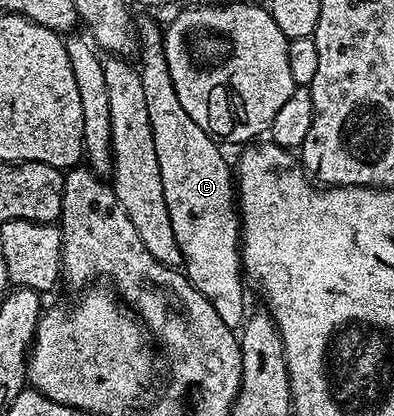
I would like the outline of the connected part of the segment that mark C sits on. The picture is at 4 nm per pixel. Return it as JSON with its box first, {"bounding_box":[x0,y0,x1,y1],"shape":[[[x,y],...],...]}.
{"bounding_box":[138,19,246,328],"shape":[[[152,19],[146,20],[141,27],[138,27],[138,70],[142,81],[142,94],[146,96],[146,113],[150,113],[150,125],[154,137],[154,149],[158,153],[158,165],[162,173],[162,189],[166,197],[166,209],[170,213],[170,225],[174,229],[174,241],[178,241],[178,249],[182,249],[182,257],[184,258],[182,270],[194,285],[194,289],[201,291],[210,301],[210,305],[214,305],[218,317],[222,317],[222,321],[226,321],[228,327],[239,328],[245,322],[246,314],[244,315],[244,287],[240,284],[240,279],[242,280],[242,260],[238,252],[238,221],[234,216],[234,177],[233,174],[231,177],[228,173],[228,163],[220,156],[220,151],[216,148],[218,146],[217,140],[208,132],[203,131],[190,117],[190,113],[186,113],[186,109],[182,109],[182,101],[178,101],[178,93],[174,93],[174,81],[170,77],[170,69],[164,56],[164,36],[161,28],[159,26],[156,28],[156,23]]]}

